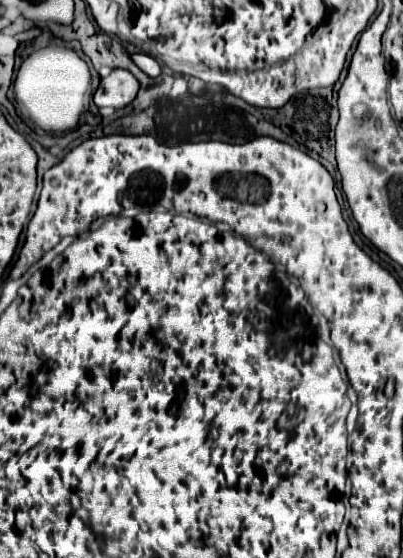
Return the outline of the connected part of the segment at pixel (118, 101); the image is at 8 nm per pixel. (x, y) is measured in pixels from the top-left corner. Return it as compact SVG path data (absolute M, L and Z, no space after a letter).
M113 70L109 76L101 78L101 84L93 96L97 106L125 108L139 92L137 78L127 70Z

